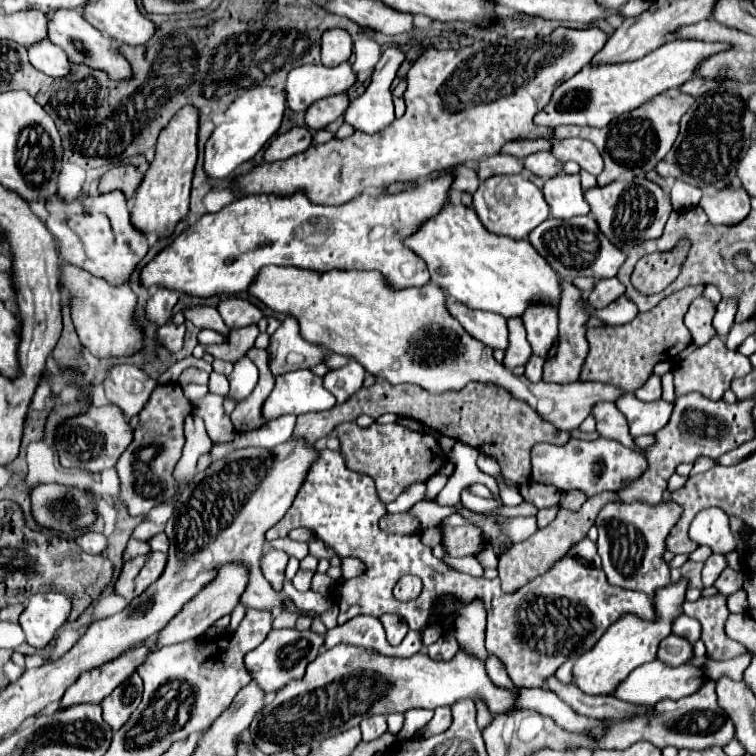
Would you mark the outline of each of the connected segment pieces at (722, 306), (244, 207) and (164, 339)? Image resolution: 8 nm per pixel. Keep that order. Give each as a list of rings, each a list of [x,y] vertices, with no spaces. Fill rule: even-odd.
[[[730,297],[730,299],[722,299],[716,307],[716,315],[714,315],[714,327],[718,331],[720,337],[726,337],[730,327],[734,325],[734,315],[736,315],[736,299]]]
[[[448,169],[440,177],[432,177],[422,181],[416,187],[404,189],[400,193],[380,193],[380,195],[358,195],[356,199],[340,205],[326,207],[312,203],[304,191],[296,191],[296,195],[246,195],[234,199],[218,213],[206,213],[198,219],[198,223],[190,229],[184,229],[166,249],[162,249],[140,273],[140,281],[150,287],[172,287],[178,291],[186,291],[194,297],[212,297],[212,295],[236,295],[244,293],[258,277],[260,269],[266,265],[294,265],[314,271],[330,271],[330,269],[376,269],[384,273],[392,287],[420,287],[430,281],[430,273],[426,263],[404,245],[404,239],[414,235],[422,223],[432,219],[442,211],[442,207],[450,201],[450,187],[454,171]]]
[[[168,321],[166,325],[162,325],[158,329],[158,339],[164,347],[168,347],[168,351],[180,351],[182,349],[182,339],[184,339],[184,325],[176,325],[172,321]]]

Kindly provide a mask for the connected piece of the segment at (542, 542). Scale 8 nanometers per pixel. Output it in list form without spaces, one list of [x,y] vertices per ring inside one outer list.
[[[600,493],[600,495],[592,497],[592,499],[588,499],[588,501],[582,505],[582,509],[576,511],[576,513],[574,513],[574,511],[568,511],[568,509],[560,509],[556,519],[554,519],[548,527],[536,531],[536,533],[534,533],[532,537],[528,537],[524,543],[514,543],[512,549],[500,557],[500,563],[498,563],[502,589],[504,589],[506,593],[514,593],[514,591],[518,591],[520,587],[524,587],[526,583],[530,583],[532,579],[536,579],[538,575],[544,575],[558,559],[562,559],[562,557],[570,551],[570,547],[572,547],[574,543],[578,543],[578,541],[582,541],[582,539],[586,537],[588,529],[590,529],[590,527],[594,525],[594,521],[596,521],[596,515],[598,515],[600,509],[602,509],[606,503],[610,503],[610,501],[620,501],[620,497],[618,497],[616,493]]]

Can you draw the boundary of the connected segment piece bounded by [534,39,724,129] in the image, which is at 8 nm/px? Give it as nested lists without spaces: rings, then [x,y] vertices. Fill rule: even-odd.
[[[672,39],[672,43],[664,43],[662,47],[650,51],[646,57],[616,63],[616,65],[586,65],[572,79],[564,81],[552,95],[552,101],[536,113],[534,123],[538,127],[558,127],[558,125],[580,125],[580,127],[606,127],[612,119],[628,113],[648,99],[656,97],[662,91],[680,87],[690,79],[708,55],[716,51],[724,51],[724,43],[706,43],[696,39]]]

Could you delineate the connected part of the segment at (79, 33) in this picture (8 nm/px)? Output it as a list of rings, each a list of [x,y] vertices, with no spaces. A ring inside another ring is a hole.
[[[54,11],[48,15],[50,19],[50,41],[58,47],[62,47],[72,63],[88,65],[90,69],[104,71],[112,81],[128,81],[132,79],[132,67],[128,59],[112,45],[110,37],[104,37],[98,29],[94,29],[80,11]]]

